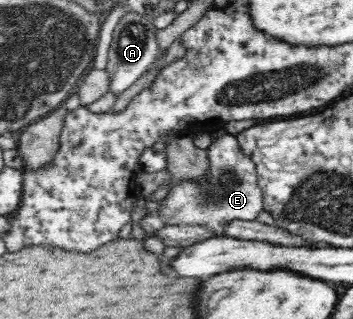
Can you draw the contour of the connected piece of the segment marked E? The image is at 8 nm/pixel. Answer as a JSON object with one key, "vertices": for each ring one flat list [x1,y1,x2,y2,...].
{"vertices":[[224,133,221,138,208,139,204,144,208,155,209,167,203,178,197,181,175,180,168,193,158,201,157,215,162,219,163,225,200,225,210,231,211,238,225,237,227,225,231,221,257,220,263,209,263,192,258,184,257,166,239,146,237,138,229,133]]}

